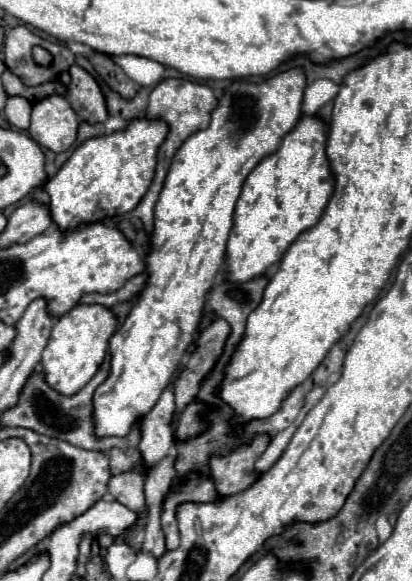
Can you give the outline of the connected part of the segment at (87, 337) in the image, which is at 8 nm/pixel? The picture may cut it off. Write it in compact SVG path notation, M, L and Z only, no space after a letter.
M79 303L69 313L61 315L51 329L51 339L49 339L49 343L43 351L43 359L41 359L43 371L45 371L45 381L53 389L61 391L61 395L75 395L97 373L99 365L103 363L103 359L107 355L109 339L115 333L115 329L117 329L115 313L99 303L93 303L93 305Z

